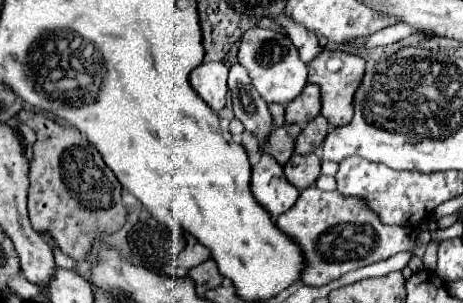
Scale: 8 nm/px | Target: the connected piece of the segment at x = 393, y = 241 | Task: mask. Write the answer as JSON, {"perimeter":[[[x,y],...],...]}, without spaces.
{"perimeter":[[[315,185],[301,191],[297,203],[289,211],[279,215],[275,219],[275,225],[299,245],[299,249],[303,253],[303,263],[305,263],[305,267],[301,271],[301,281],[305,285],[315,285],[315,287],[317,285],[327,285],[327,283],[339,279],[341,275],[345,275],[349,271],[355,271],[359,267],[389,259],[399,251],[413,249],[415,247],[415,237],[417,237],[415,231],[409,229],[409,227],[383,225],[379,221],[379,217],[375,217],[375,213],[371,213],[371,209],[367,209],[367,205],[363,205],[361,197],[343,197],[337,191],[325,193],[325,191],[317,189]]]}

